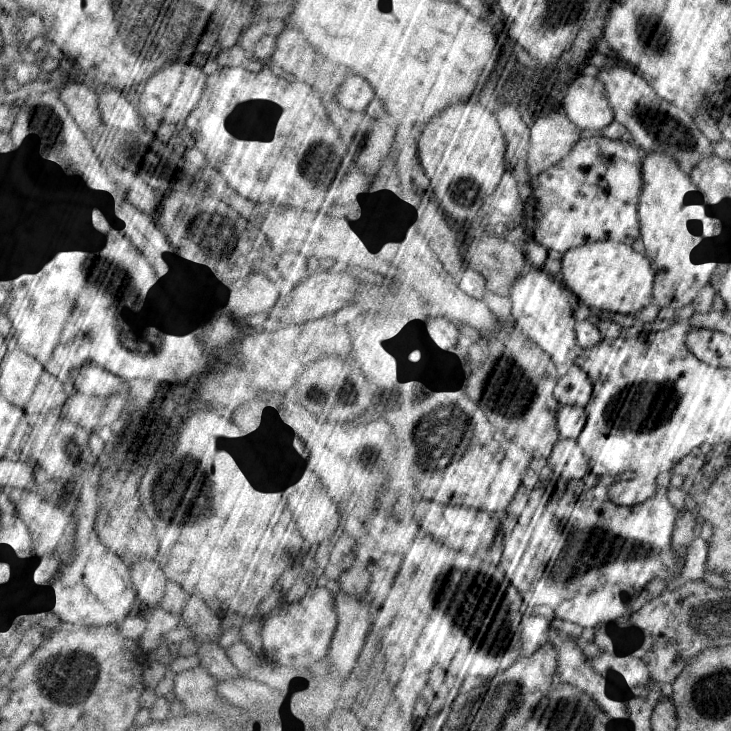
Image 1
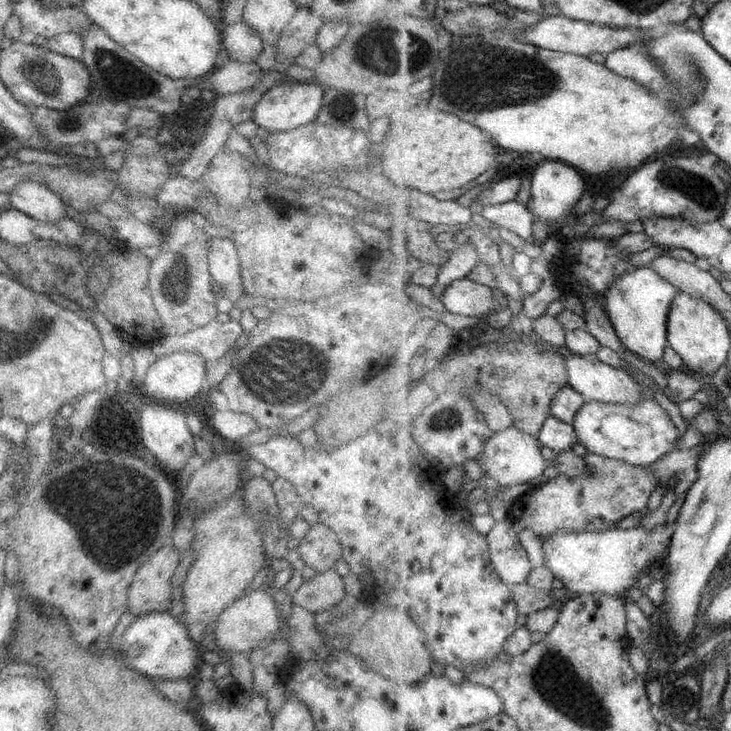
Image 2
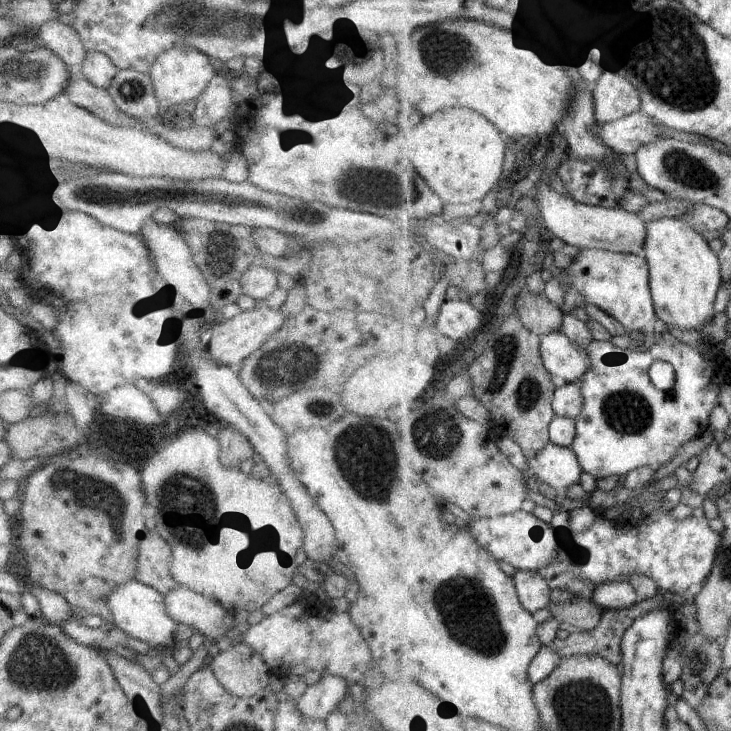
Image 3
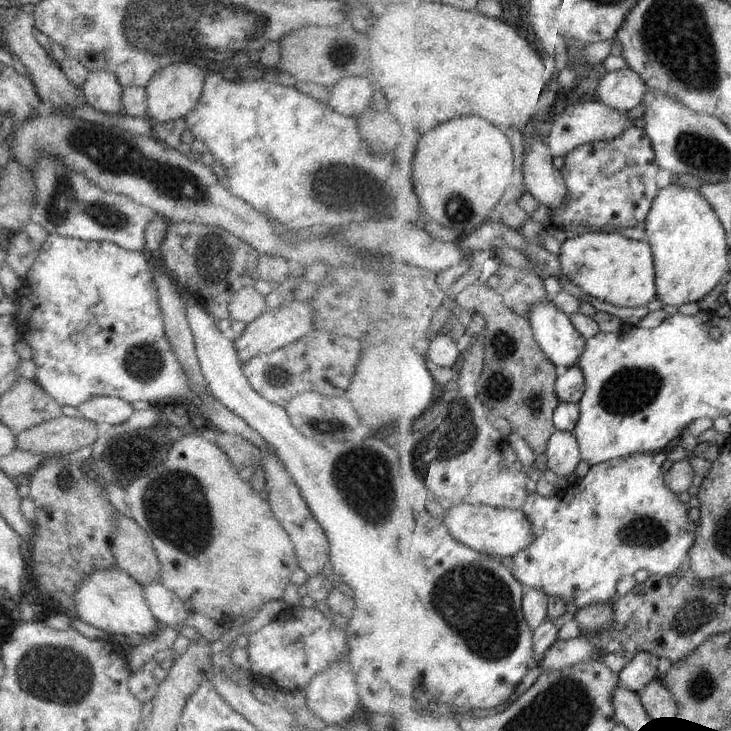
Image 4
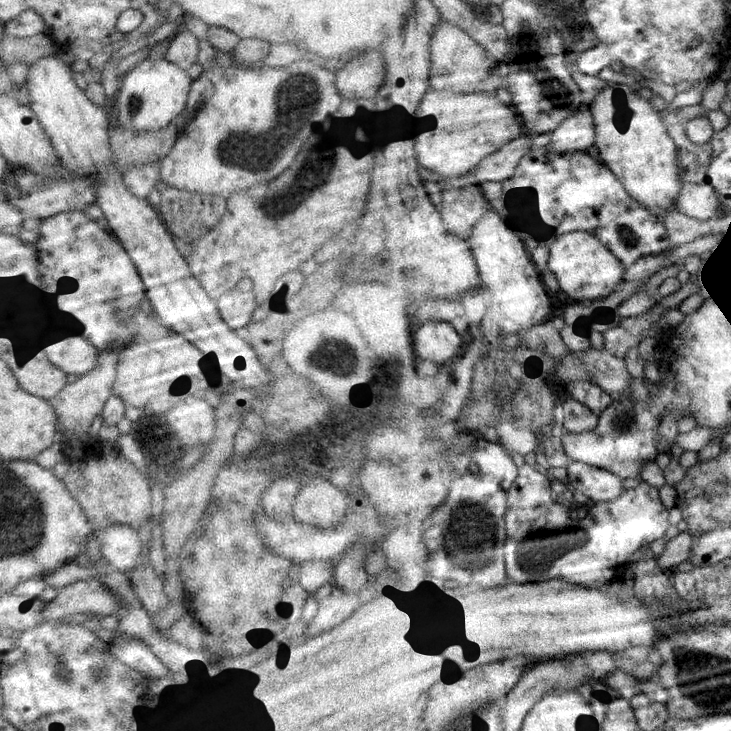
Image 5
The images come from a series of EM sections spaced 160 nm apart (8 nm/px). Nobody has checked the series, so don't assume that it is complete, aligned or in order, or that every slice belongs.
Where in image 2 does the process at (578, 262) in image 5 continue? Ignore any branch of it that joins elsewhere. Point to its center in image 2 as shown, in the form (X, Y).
(638, 307)

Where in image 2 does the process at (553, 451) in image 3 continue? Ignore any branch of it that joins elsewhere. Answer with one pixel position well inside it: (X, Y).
(514, 457)

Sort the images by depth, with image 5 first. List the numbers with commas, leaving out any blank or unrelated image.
5, 1, 4, 3, 2

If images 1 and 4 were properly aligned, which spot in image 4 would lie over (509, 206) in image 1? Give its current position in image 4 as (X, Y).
(517, 197)

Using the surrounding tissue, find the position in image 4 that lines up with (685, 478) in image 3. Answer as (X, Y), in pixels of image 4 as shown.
(677, 458)

